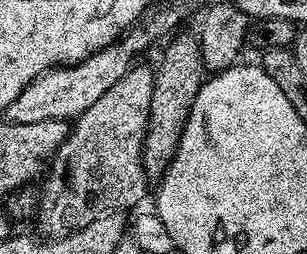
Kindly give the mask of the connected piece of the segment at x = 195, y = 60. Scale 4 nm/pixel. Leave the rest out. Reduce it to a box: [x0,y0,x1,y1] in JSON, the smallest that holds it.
[143,34,205,181]

